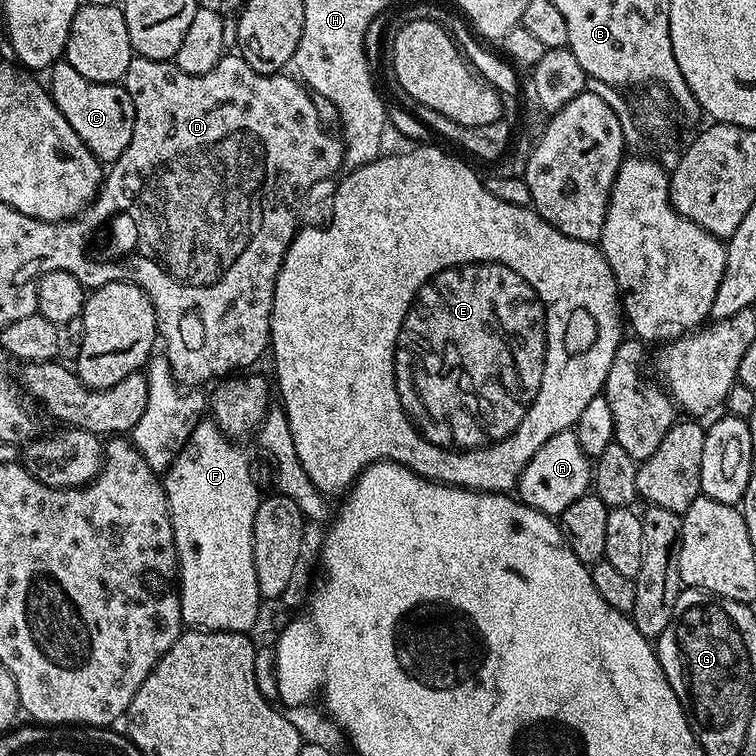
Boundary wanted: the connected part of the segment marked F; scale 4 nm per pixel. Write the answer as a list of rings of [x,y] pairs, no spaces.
[[[202,418],[190,434],[186,446],[174,458],[162,483],[168,499],[168,513],[172,515],[178,591],[180,593],[180,619],[189,629],[205,632],[251,633],[260,616],[262,599],[258,579],[254,572],[254,546],[252,535],[254,514],[262,499],[262,492],[252,481],[252,468],[248,456],[221,432],[211,418]]]

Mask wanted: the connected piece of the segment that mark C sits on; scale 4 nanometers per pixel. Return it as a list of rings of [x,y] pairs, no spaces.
[[[64,58],[57,60],[52,65],[50,75],[52,75],[52,84],[50,83],[52,100],[66,118],[66,122],[70,122],[74,134],[78,134],[78,138],[82,138],[84,145],[95,154],[97,160],[111,162],[118,159],[122,150],[126,150],[126,146],[130,146],[130,138],[134,130],[134,102],[130,102],[130,94],[126,89],[119,83],[99,84],[82,78],[82,74],[78,74],[78,70],[74,70],[74,66],[70,66],[67,59]]]

